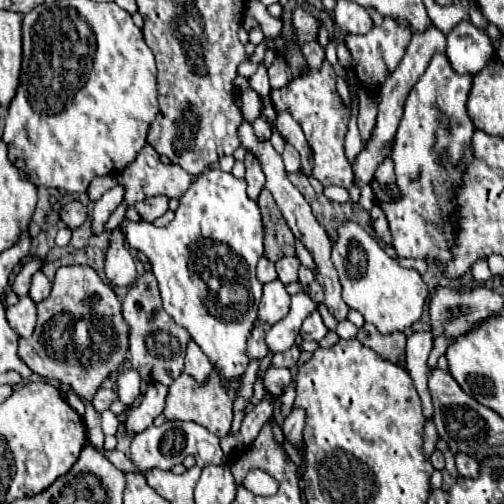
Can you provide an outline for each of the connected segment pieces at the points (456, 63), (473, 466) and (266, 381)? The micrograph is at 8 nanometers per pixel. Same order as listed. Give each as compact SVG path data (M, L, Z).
M460 22L448 34L446 56L458 74L476 74L492 54L494 48L488 34L472 22Z
M457 454L455 456L455 462L462 478L478 478L480 476L480 464L473 457Z
M268 366L264 376L262 376L263 387L275 396L275 391L285 391L290 384L290 374L288 368L278 368L278 366Z

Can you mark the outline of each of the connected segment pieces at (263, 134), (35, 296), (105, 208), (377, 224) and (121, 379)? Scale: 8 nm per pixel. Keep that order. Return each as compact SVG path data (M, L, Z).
M256 120L256 122L252 124L252 128L254 128L254 134L256 134L258 140L270 140L272 128L270 128L270 124L268 124L266 120Z
M36 272L32 276L32 286L30 286L30 298L38 304L42 300L46 300L50 296L50 288L52 284L48 282L48 278L42 272Z
M121 185L111 188L94 204L94 212L92 212L92 230L104 232L104 224L108 220L108 216L122 204L124 200L125 190Z
M376 204L372 210L370 210L370 218L372 218L372 226L374 226L374 232L376 236L390 244L392 242L392 234L390 234L390 226L388 226L388 220L386 220L386 214L382 212L382 208Z
M130 368L130 370L118 372L116 394L126 406L134 404L134 400L140 396L140 374L138 374L138 370Z

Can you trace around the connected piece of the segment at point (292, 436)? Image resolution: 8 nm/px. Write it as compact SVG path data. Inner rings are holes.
M292 410L290 416L286 416L284 422L282 422L284 438L292 446L296 446L296 448L302 446L302 426L304 426L304 414L302 414L302 410Z

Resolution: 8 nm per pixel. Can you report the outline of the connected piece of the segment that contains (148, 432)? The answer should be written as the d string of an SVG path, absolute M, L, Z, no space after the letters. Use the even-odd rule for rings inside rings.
M166 420L162 426L150 426L146 428L144 432L138 432L134 434L132 438L132 444L130 444L130 458L140 466L140 470L150 470L150 468L160 468L160 470L170 470L172 466L176 464L182 464L184 456L194 456L194 458L200 458L200 452L198 452L198 444L200 442L210 442L216 450L214 450L214 456L220 458L222 450L220 450L220 440L208 432L206 428L202 428L200 424L196 422L170 422Z

